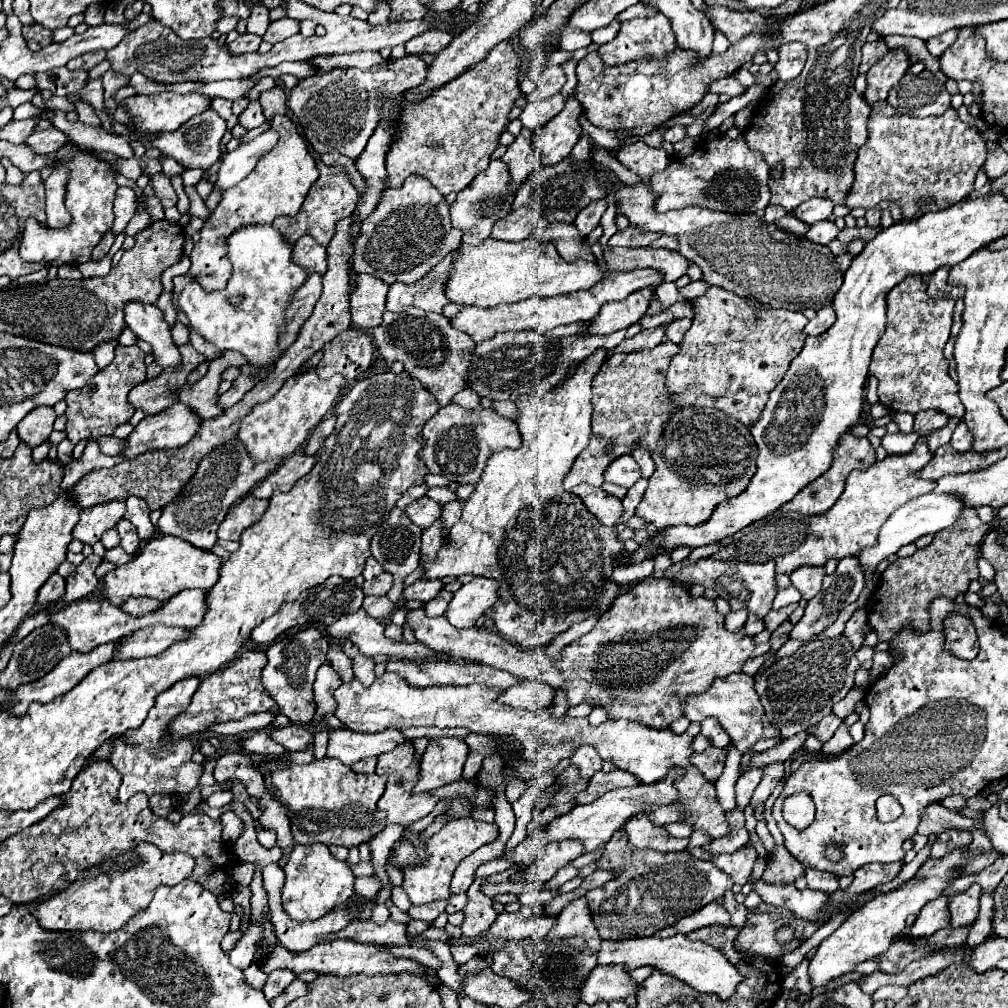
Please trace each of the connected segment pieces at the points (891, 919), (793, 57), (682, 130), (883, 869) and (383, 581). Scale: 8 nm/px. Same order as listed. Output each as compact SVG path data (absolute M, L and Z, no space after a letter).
M954 850L950 856L946 856L942 860L928 860L920 868L920 872L912 880L906 882L906 886L900 886L898 890L876 896L868 904L864 904L864 908L860 912L854 912L852 916L848 916L844 920L844 924L818 946L814 958L810 960L810 968L808 968L812 986L814 988L826 986L836 978L850 974L856 968L856 964L884 954L890 948L890 944L904 934L906 916L920 912L926 902L938 898L944 892L944 888L950 884L950 880L956 876L956 868L962 868L964 874L980 872L988 864L992 864L992 860L996 860L996 850L992 850L988 854L978 854L972 850L966 850L964 854L960 854L960 850Z
M788 42L784 46L780 46L778 52L780 60L776 64L776 72L780 80L794 80L796 76L800 76L806 58L808 58L808 50L804 44L800 42Z
M672 126L672 128L668 128L668 130L662 134L662 140L676 144L676 142L680 142L684 136L686 136L686 126Z
M892 862L892 864L864 864L862 868L858 868L854 872L854 882L848 890L838 890L834 894L830 894L832 898L832 904L838 904L838 902L844 902L844 900L850 900L862 892L868 892L880 884L886 884L886 882L892 882L900 870L902 870L904 862Z
M382 572L376 580L364 582L364 594L372 594L372 596L386 596L392 588L392 574Z

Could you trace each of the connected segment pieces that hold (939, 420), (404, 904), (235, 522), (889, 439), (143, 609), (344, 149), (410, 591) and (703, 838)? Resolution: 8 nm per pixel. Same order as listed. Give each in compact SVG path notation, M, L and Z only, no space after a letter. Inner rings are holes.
M924 410L916 414L916 422L914 422L914 430L920 432L920 436L930 434L934 430L944 428L948 422L948 416L942 412L932 412L932 410Z
M394 888L394 890L392 890L392 902L394 902L400 910L404 910L404 912L408 912L408 908L412 906L410 898L406 896L406 892L404 892L402 888Z
M252 494L242 498L236 506L230 508L226 520L218 528L220 540L240 540L240 534L258 522L268 508L268 500L256 500Z
M902 432L886 434L882 438L882 446L886 448L888 454L906 454L906 452L910 452L914 448L918 438L920 436L916 432L910 432L910 434L902 434Z
M128 598L122 606L122 610L130 616L144 616L150 614L154 610L158 610L162 606L160 600L152 600L152 598Z
M418 54L392 60L386 66L374 66L372 70L358 68L336 68L322 76L308 76L290 90L288 106L298 118L304 138L318 152L340 152L356 160L366 148L378 120L382 116L378 100L396 98L410 88L416 88L426 80L426 64Z
M418 580L404 590L406 600L432 600L442 590L442 580Z
M695 830L689 838L688 848L703 847L706 846L706 844L710 844L712 840L714 840L714 838L710 838L706 832Z

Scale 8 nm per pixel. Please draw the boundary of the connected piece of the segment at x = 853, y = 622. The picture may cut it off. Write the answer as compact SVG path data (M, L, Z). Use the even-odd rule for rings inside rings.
M858 608L845 624L844 635L854 649L860 649L863 644L863 631L868 628L867 622L868 613L863 608Z

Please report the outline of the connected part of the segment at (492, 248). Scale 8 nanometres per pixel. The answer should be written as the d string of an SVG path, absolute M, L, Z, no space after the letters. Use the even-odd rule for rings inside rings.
M488 238L480 246L460 244L458 252L454 252L452 270L444 284L444 294L448 302L460 306L476 306L476 308L494 308L498 304L510 304L516 300L528 300L532 296L560 296L578 290L588 290L592 284L602 280L602 272L598 264L576 260L566 262L560 258L552 242L528 238L522 242L502 242Z

